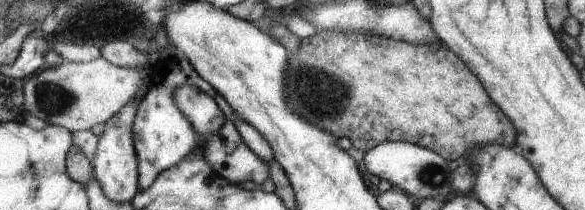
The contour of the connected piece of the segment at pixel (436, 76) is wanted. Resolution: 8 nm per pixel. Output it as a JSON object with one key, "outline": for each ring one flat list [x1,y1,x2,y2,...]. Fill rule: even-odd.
{"outline":[[318,29,311,37,301,38,299,47,294,52,287,52,287,57,285,95,291,109,313,126,331,131,336,138,347,137,355,149,366,152,381,142,409,142,437,151,448,162,463,157,473,145,499,143,507,146,515,141,515,129,509,119,487,97,477,77,439,41,412,44,365,32],[339,87,345,91,343,103,339,101]]}

